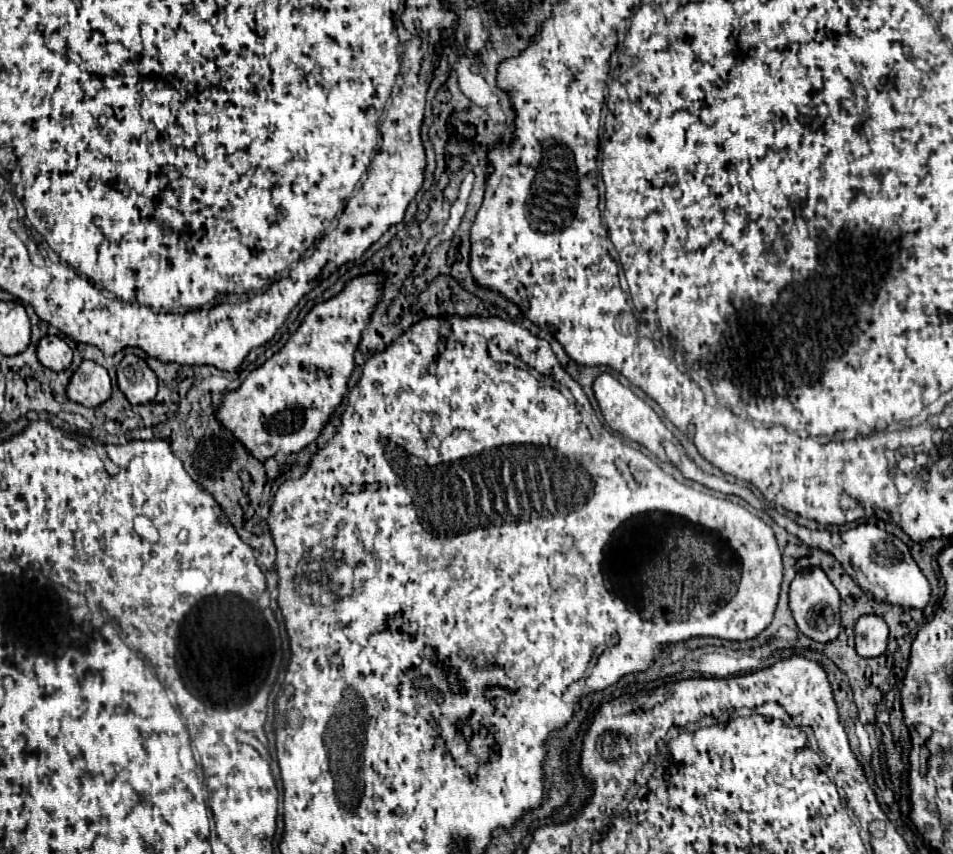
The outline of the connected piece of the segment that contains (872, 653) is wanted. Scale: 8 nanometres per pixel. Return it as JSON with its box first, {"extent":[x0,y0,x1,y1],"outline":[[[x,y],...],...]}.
{"extent":[855,615,889,657],"outline":[[[863,615],[855,625],[855,643],[861,657],[879,657],[887,649],[889,627],[879,615]]]}

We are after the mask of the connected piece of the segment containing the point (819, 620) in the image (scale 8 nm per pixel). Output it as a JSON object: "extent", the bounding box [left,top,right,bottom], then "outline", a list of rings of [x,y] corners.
{"extent":[789,567,841,643],"outline":[[[815,567],[815,569],[807,569],[807,571],[799,571],[795,575],[795,579],[791,581],[791,589],[789,589],[789,605],[793,611],[793,617],[797,621],[797,627],[803,635],[821,641],[821,643],[829,643],[839,635],[839,627],[841,627],[841,617],[839,617],[839,593],[833,587],[833,583],[829,581],[829,577],[823,573],[823,569]]]}

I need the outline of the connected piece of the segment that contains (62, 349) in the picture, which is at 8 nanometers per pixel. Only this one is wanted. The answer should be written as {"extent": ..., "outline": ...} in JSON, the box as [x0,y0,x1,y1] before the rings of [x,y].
{"extent":[37,335,73,371],"outline":[[[45,335],[37,347],[37,357],[45,367],[53,371],[63,371],[69,369],[73,361],[73,351],[61,337]]]}

